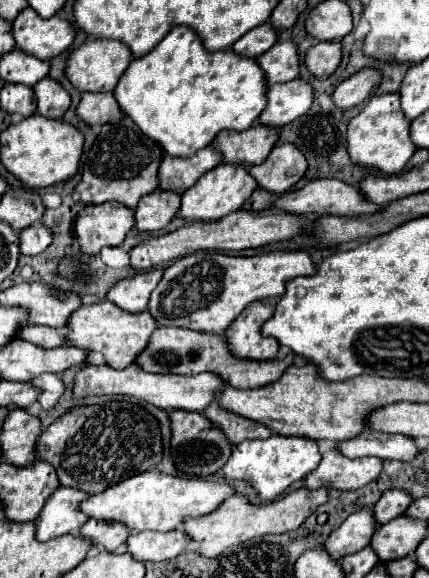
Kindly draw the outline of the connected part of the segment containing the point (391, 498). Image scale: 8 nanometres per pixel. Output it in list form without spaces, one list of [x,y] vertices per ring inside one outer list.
[[[388,489],[382,493],[380,501],[374,505],[374,513],[376,513],[376,521],[380,525],[392,521],[394,517],[402,515],[410,505],[412,505],[412,495],[404,489]]]

